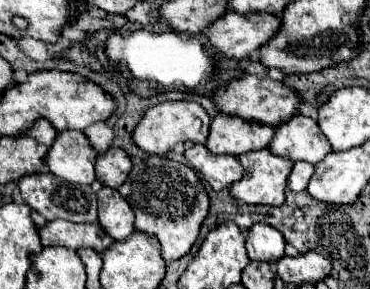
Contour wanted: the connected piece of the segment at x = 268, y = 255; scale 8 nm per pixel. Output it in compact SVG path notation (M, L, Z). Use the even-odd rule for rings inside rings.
M264 223L252 225L246 233L246 251L252 261L266 261L270 265L278 263L278 259L286 255L284 245L286 241L282 233Z

